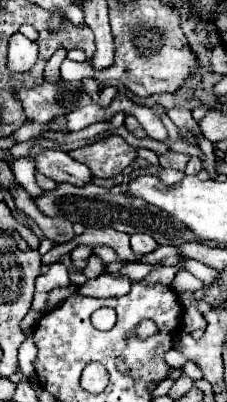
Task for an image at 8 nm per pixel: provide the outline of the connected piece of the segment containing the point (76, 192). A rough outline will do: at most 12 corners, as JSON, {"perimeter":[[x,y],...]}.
{"perimeter":[[60,183],[34,197],[48,217],[196,241],[176,219],[126,193]]}

